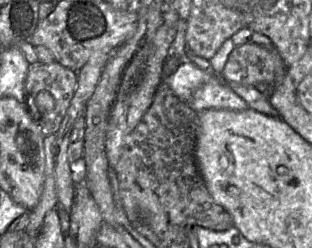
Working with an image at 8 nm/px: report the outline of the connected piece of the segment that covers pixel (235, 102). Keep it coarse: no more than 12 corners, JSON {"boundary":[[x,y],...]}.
{"boundary":[[217,75],[187,104],[196,112],[242,111],[244,99]]}

